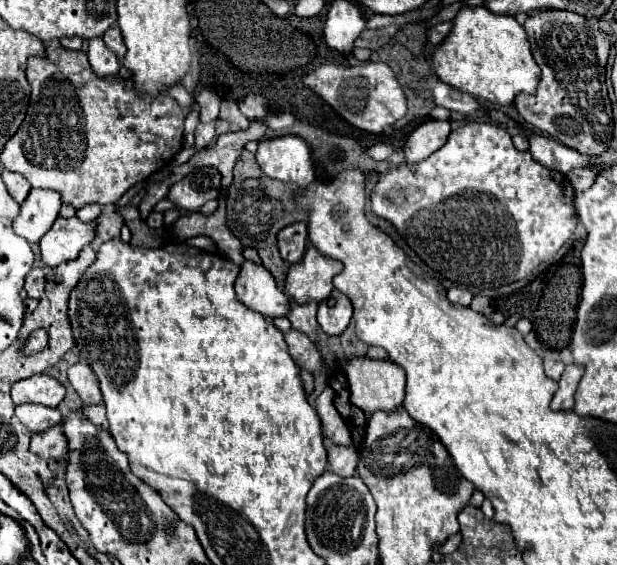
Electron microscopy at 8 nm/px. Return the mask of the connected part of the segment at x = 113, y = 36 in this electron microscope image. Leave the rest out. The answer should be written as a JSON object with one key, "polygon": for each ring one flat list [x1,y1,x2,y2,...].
{"polygon":[[110,26,110,30,106,30,106,34,104,34,102,38,104,38,106,46,108,46,108,48,118,56,118,58,122,58,122,56,126,54,124,38,122,38,122,34,120,34,120,28,118,28,118,26]]}

